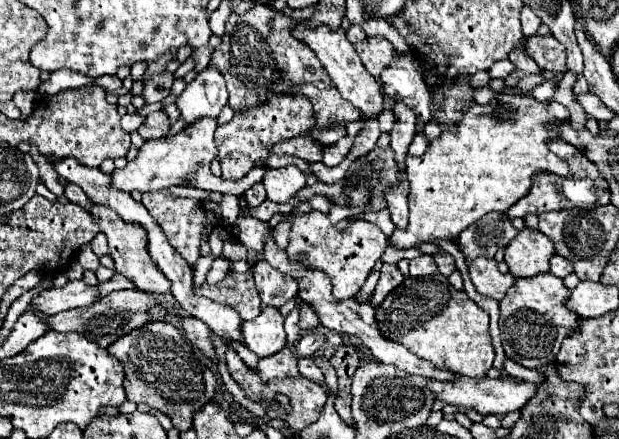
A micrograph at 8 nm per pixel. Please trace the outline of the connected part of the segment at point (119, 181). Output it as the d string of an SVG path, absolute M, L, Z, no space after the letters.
M201 117L195 123L187 125L185 129L181 129L177 135L173 137L165 137L165 139L155 139L155 141L145 141L143 147L139 149L137 157L133 161L127 163L125 169L115 169L111 179L113 185L121 191L157 191L157 189L165 189L165 187L199 187L205 191L219 191L219 193L231 193L231 195L243 195L255 181L261 181L263 177L263 169L265 167L255 167L255 171L247 173L247 177L239 179L239 181L225 181L221 177L215 177L211 173L211 161L217 157L217 145L213 141L213 133L217 129L217 119L211 117Z

